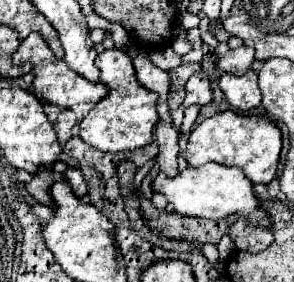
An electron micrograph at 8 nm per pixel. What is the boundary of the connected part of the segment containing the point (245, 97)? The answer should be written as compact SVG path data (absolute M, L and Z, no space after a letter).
M247 71L241 77L233 73L223 73L219 77L219 89L225 93L227 103L231 103L235 109L249 111L261 105L261 91L257 87L255 71Z

